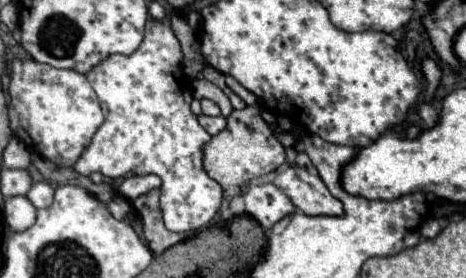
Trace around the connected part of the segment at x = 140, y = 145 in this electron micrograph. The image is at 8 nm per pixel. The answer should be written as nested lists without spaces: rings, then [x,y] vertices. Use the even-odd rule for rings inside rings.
[[[150,19],[146,23],[146,35],[138,51],[134,51],[132,55],[110,55],[86,75],[98,95],[104,113],[104,123],[96,131],[90,147],[76,161],[74,171],[80,175],[90,175],[98,171],[106,177],[122,177],[124,173],[158,175],[164,181],[162,199],[178,199],[178,201],[160,203],[166,229],[174,233],[190,233],[208,225],[210,219],[216,215],[222,203],[222,187],[214,179],[210,179],[202,167],[200,149],[204,143],[210,141],[210,135],[202,129],[202,125],[190,111],[192,89],[186,77],[182,75],[180,63],[182,63],[182,51],[170,23]]]

